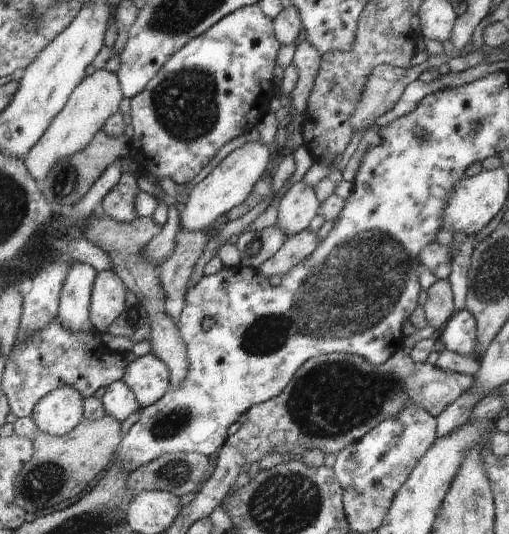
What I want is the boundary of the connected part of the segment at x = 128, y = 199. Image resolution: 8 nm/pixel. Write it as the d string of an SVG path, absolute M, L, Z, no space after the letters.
M123 171L120 181L101 202L104 212L109 218L120 223L136 220L139 216L136 213L135 201L141 189L137 175Z

